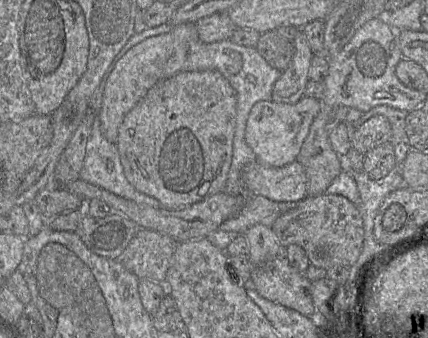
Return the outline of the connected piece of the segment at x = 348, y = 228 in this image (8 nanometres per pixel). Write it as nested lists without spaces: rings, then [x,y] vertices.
[[[323,193],[307,196],[298,205],[282,214],[271,226],[283,247],[300,245],[306,252],[310,264],[328,269],[332,266],[355,266],[364,242],[363,220],[359,208],[342,195]]]

